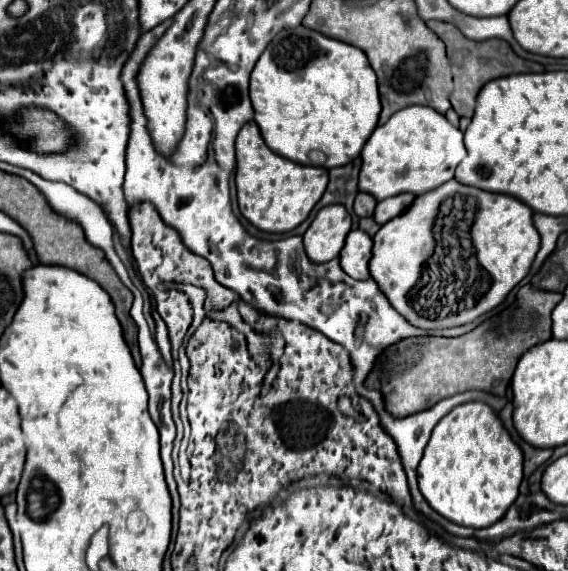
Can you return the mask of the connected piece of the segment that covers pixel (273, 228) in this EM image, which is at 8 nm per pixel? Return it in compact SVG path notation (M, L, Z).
M248 121L236 137L236 191L240 213L260 231L288 233L298 227L320 201L328 185L328 169L298 165L276 155L264 143L260 129Z

